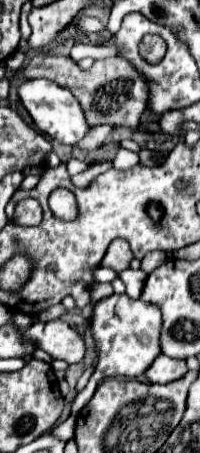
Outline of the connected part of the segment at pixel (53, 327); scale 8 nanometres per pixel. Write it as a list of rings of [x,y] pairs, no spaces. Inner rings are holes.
[[[37,321],[25,329],[21,335],[23,343],[33,343],[37,349],[47,351],[55,359],[63,359],[67,363],[79,363],[85,357],[85,345],[81,335],[71,329],[65,321]]]

